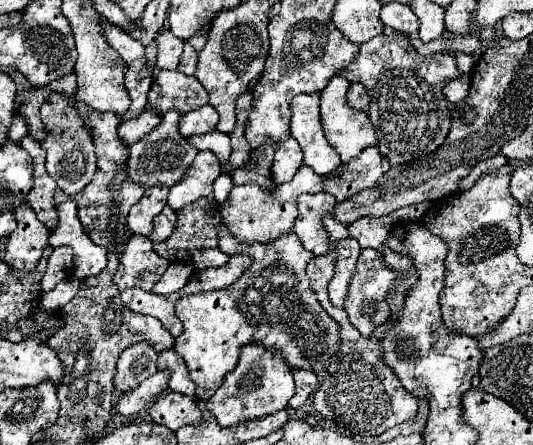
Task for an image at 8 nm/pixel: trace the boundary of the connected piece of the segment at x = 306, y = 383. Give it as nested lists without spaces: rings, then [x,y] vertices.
[[[295,371],[295,395],[289,401],[291,409],[299,409],[317,385],[317,377],[311,371]]]

